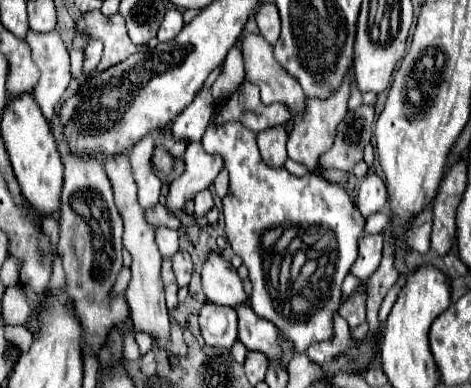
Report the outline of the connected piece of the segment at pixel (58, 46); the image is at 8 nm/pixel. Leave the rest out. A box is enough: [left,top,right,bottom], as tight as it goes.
[25,31,69,121]

